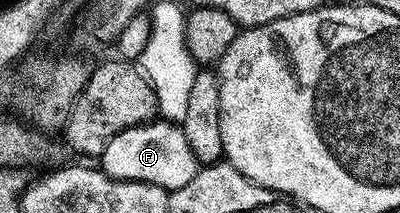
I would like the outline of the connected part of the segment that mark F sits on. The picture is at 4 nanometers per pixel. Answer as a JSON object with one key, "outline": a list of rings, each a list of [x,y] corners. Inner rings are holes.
{"outline":[[[166,121],[134,127],[113,137],[101,156],[101,170],[117,183],[152,183],[166,191],[180,191],[197,177],[201,164],[185,137],[182,126]]]}

